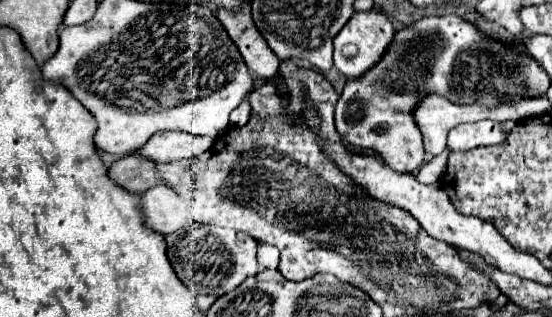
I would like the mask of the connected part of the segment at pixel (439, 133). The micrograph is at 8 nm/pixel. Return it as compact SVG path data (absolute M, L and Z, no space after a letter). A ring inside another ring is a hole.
M427 95L413 111L425 139L425 151L439 155L447 145L447 133L459 123L491 119L493 109L481 105L455 105L443 95Z

